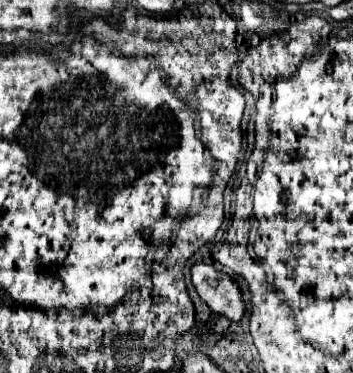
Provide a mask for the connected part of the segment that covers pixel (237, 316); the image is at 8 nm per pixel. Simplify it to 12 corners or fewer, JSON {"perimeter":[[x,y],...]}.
{"perimeter":[[209,264],[191,274],[215,314],[243,318],[243,292],[233,276]]}

